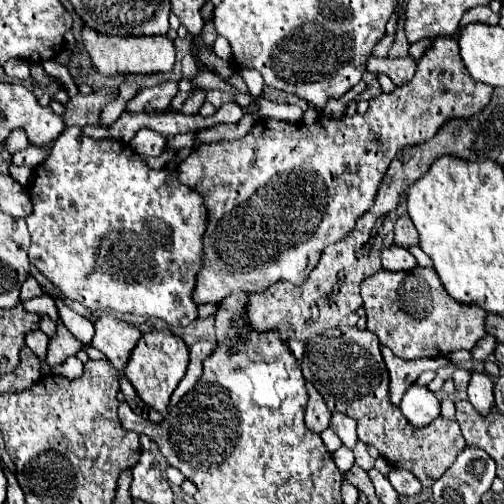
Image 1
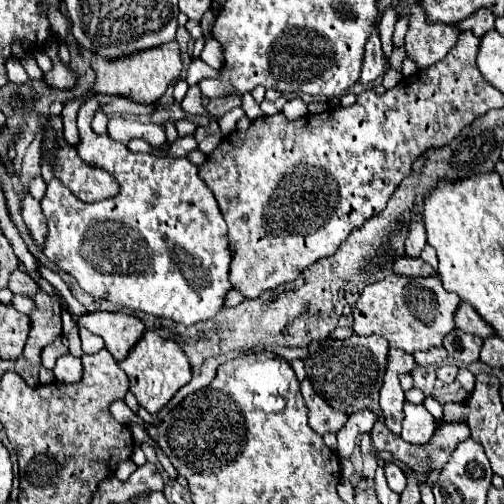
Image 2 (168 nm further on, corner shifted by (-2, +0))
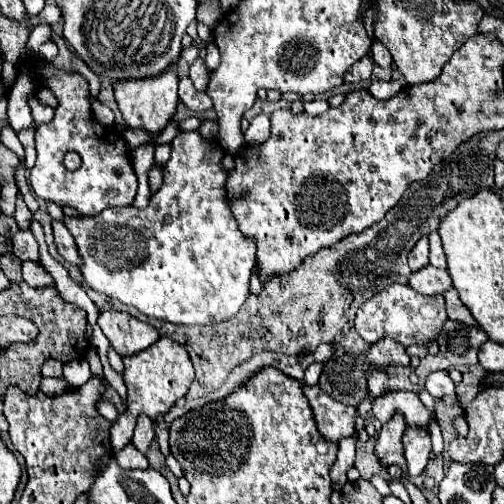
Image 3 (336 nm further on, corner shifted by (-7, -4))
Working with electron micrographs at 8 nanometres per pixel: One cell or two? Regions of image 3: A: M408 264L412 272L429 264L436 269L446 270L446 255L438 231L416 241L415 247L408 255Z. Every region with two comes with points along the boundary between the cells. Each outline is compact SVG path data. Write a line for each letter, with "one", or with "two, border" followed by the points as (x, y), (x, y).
A: two, border (428, 236), (428, 261), (430, 263)

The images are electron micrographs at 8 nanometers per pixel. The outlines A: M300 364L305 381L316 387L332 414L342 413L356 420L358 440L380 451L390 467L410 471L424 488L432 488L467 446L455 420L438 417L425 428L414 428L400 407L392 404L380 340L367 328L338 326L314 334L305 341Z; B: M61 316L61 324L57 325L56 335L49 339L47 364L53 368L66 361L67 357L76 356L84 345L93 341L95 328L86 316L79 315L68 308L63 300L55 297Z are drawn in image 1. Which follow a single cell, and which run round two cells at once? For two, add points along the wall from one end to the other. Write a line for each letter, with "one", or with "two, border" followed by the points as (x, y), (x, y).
A: one
B: two, border (61, 324), (72, 334), (84, 344)

